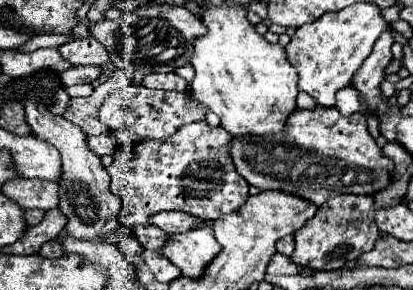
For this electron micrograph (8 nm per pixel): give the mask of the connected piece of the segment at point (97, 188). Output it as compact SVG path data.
M26 100L24 108L26 108L26 120L28 120L34 136L56 146L62 156L62 172L64 174L58 184L60 184L60 192L62 192L60 210L64 216L68 216L66 232L78 240L108 242L110 232L120 228L120 224L118 224L120 200L108 188L110 176L108 176L106 168L102 166L100 158L88 150L86 134L78 126L74 126L72 122L68 122L62 116L52 114L48 108L44 108L38 102Z

